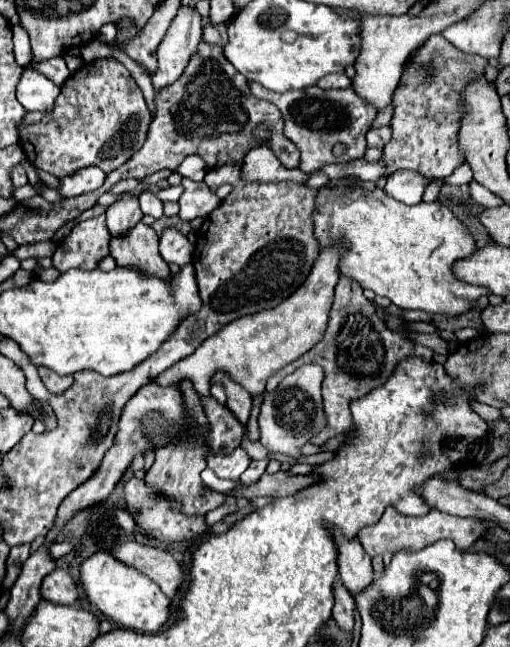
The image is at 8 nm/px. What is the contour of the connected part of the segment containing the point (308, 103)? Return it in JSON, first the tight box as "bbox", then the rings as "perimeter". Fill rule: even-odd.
{"bbox":[250,82,376,174],"perimeter":[[[256,82],[250,84],[250,90],[256,98],[272,102],[280,108],[286,124],[288,138],[300,148],[300,170],[312,174],[322,164],[330,162],[352,162],[364,158],[366,152],[366,130],[370,128],[376,110],[366,100],[358,98],[352,88],[346,90],[320,90],[318,86],[310,86],[304,90],[292,90],[284,94],[276,94]],[[336,142],[342,142],[348,146],[348,150],[342,156],[332,156],[332,146]]]}

